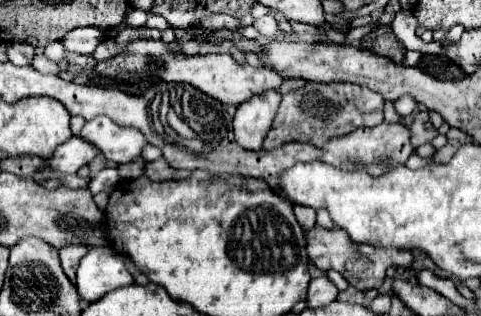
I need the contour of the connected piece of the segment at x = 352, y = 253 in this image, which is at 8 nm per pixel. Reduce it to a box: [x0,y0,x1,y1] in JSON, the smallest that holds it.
[305,225,413,291]

